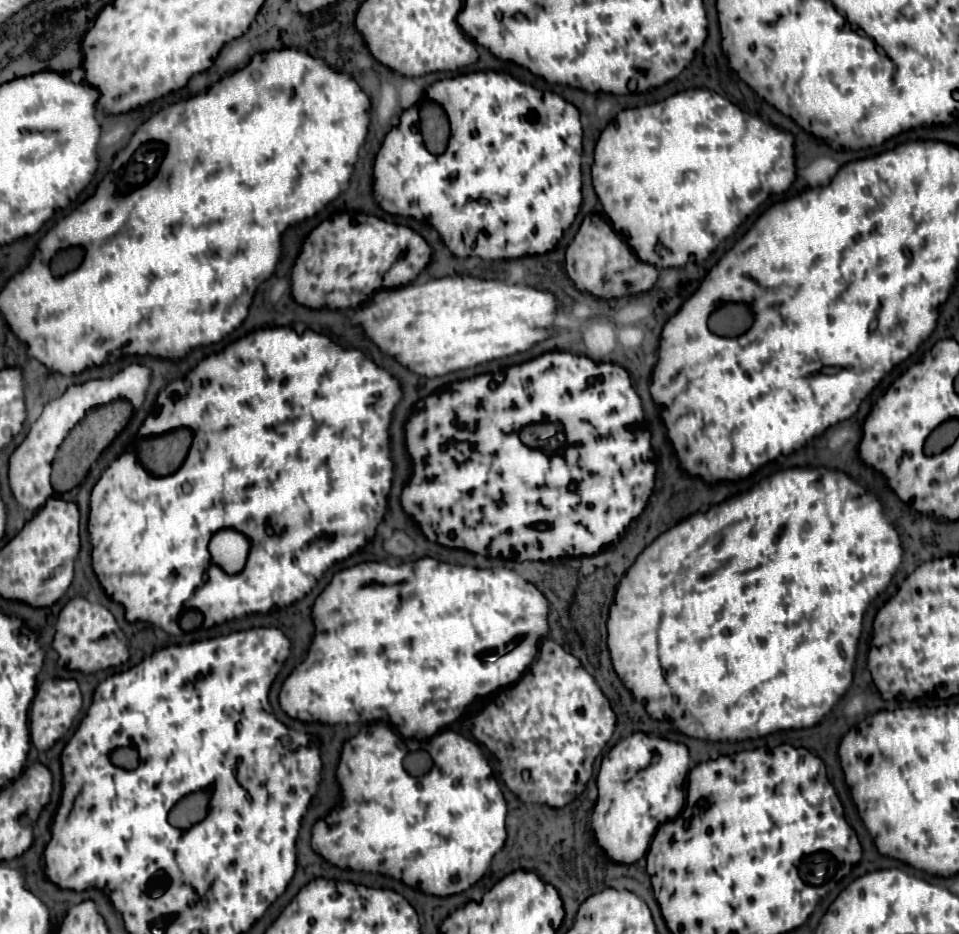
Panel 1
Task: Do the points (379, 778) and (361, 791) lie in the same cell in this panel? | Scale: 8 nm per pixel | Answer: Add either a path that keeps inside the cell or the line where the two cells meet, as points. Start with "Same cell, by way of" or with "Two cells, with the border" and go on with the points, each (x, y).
Same cell, by way of (374, 791)

